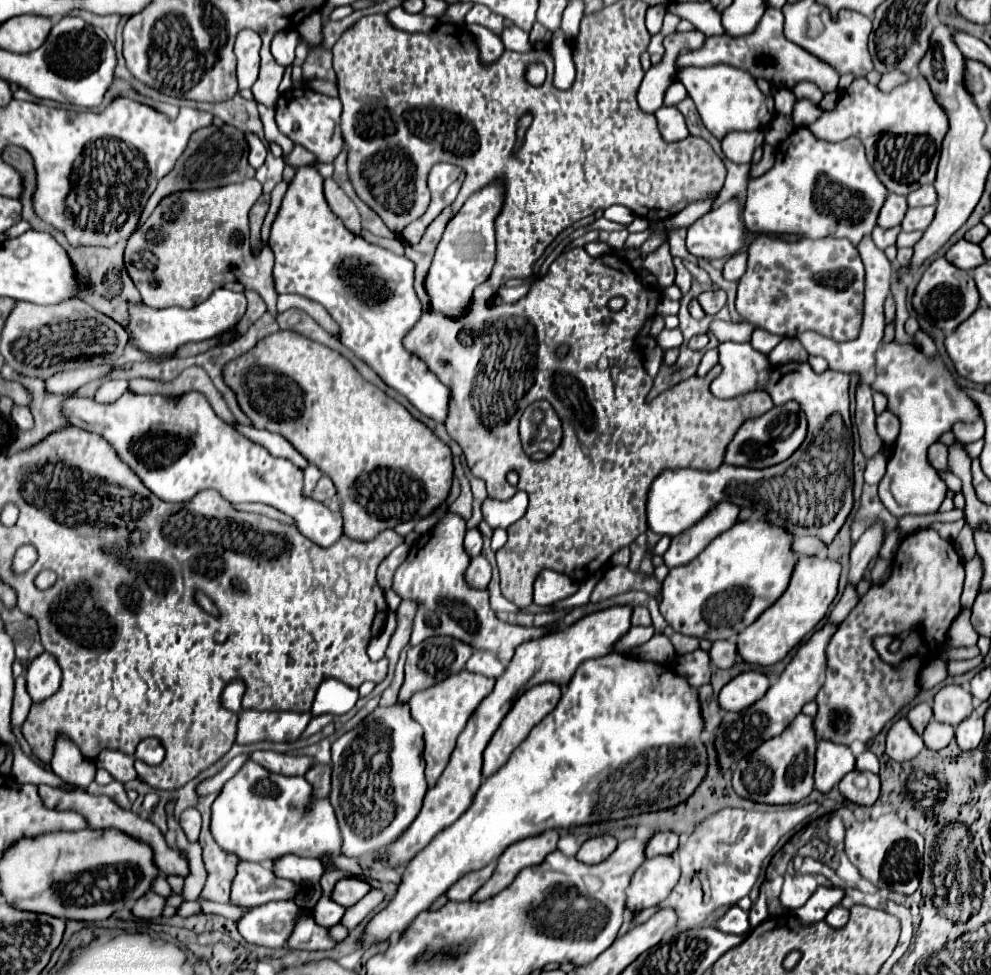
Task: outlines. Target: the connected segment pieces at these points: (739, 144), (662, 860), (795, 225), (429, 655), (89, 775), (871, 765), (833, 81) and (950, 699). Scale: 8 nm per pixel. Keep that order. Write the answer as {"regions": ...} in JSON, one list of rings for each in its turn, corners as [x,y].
{"regions":[[[[760,130],[754,132],[728,132],[722,140],[722,152],[732,162],[750,162],[752,152],[764,144],[764,134]]],[[[656,856],[646,860],[632,876],[626,888],[626,912],[636,914],[660,904],[678,882],[678,864],[672,856]]],[[[802,126],[776,148],[774,166],[748,182],[744,220],[752,232],[834,236],[858,244],[872,232],[886,196],[888,192],[870,168],[860,140],[826,142]]],[[[436,636],[436,638],[424,640],[422,644],[410,648],[408,650],[408,660],[406,660],[406,678],[404,678],[404,684],[400,688],[398,702],[406,704],[410,700],[410,696],[416,694],[418,690],[426,690],[426,688],[442,682],[444,678],[462,672],[470,656],[472,656],[470,646],[462,644],[460,640],[448,640],[448,636]]],[[[62,738],[58,740],[58,748],[54,752],[52,772],[66,780],[68,784],[88,786],[94,780],[96,768],[92,760],[86,760],[82,752],[74,744],[70,744],[70,740]]],[[[866,750],[864,754],[856,756],[856,770],[858,772],[872,772],[872,774],[878,774],[878,758]]],[[[768,8],[764,12],[758,28],[752,34],[742,36],[738,40],[734,40],[726,34],[724,36],[710,36],[706,39],[704,48],[680,56],[678,68],[682,68],[682,66],[712,66],[718,62],[726,62],[730,66],[744,68],[744,63],[751,63],[754,66],[754,78],[764,78],[774,88],[792,90],[798,82],[808,80],[808,82],[814,82],[824,94],[838,90],[840,76],[834,70],[830,70],[828,64],[822,64],[822,60],[818,60],[816,56],[812,56],[804,48],[794,46],[790,40],[786,40],[786,36],[782,34],[782,22],[784,22],[782,12],[776,8]]],[[[956,684],[944,686],[934,696],[934,718],[938,722],[946,722],[950,726],[958,726],[962,720],[966,720],[972,714],[972,694]]]]}

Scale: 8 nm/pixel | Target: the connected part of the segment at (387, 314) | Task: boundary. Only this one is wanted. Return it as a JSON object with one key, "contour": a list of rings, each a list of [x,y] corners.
{"contour":[[[304,166],[304,168],[298,168],[298,170],[296,170],[296,176],[294,176],[294,180],[290,182],[290,186],[288,186],[288,190],[286,190],[286,196],[284,196],[284,200],[282,200],[280,212],[278,212],[278,216],[276,216],[274,224],[272,224],[272,232],[270,232],[270,238],[268,238],[268,246],[270,246],[270,250],[274,252],[274,258],[276,258],[276,264],[274,264],[274,270],[272,270],[276,292],[278,292],[278,294],[300,294],[300,296],[304,296],[304,298],[308,298],[308,300],[314,300],[314,302],[322,304],[322,306],[328,310],[328,314],[332,316],[332,320],[338,324],[338,328],[340,328],[338,340],[340,340],[346,348],[350,348],[360,360],[364,360],[364,362],[366,362],[366,364],[368,364],[390,388],[394,388],[396,392],[400,392],[402,396],[406,396],[424,416],[432,418],[432,420],[436,420],[436,422],[444,422],[444,418],[446,418],[446,408],[448,408],[448,388],[446,388],[442,382],[436,380],[436,376],[426,368],[426,364],[424,364],[416,354],[410,354],[410,352],[402,346],[404,336],[416,326],[416,322],[418,322],[420,316],[422,316],[422,304],[420,304],[420,300],[418,300],[418,296],[416,296],[416,292],[414,292],[414,264],[412,264],[406,256],[396,256],[396,254],[392,254],[392,252],[388,252],[388,250],[384,250],[384,248],[380,248],[380,246],[374,246],[374,244],[366,242],[362,236],[352,234],[352,232],[342,224],[342,220],[340,220],[338,216],[334,216],[334,212],[332,212],[330,206],[326,204],[326,198],[324,198],[324,192],[322,192],[322,176],[316,172],[316,168]]]}

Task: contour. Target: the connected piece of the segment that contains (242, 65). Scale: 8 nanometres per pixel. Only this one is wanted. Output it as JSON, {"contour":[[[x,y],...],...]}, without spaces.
{"contour":[[[242,30],[236,38],[234,54],[238,58],[238,84],[240,90],[252,88],[260,72],[260,35],[252,30]]]}

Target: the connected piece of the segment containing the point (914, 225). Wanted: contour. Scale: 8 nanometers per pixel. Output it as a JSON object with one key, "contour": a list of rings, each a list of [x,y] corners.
{"contour":[[[922,206],[922,208],[908,208],[904,220],[902,220],[902,230],[912,232],[912,230],[926,230],[934,218],[936,206]]]}

